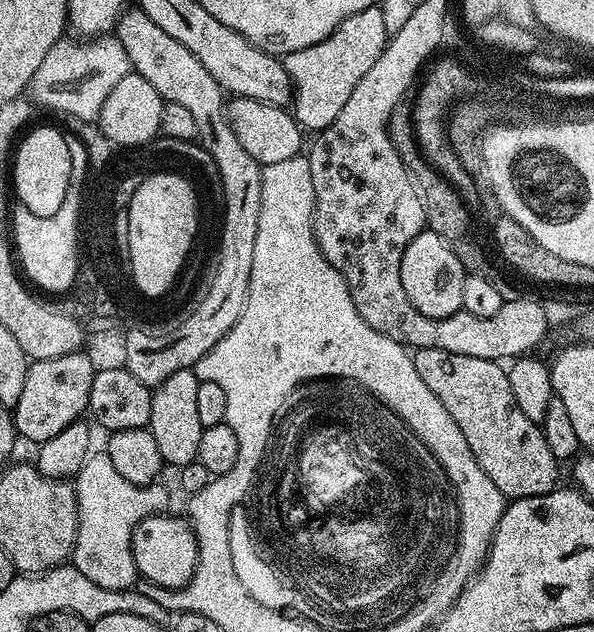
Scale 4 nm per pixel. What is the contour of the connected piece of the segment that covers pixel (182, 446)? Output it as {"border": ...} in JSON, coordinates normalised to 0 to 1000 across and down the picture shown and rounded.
{"border":[[[322,582],[300,585],[300,592],[286,592],[279,604],[261,609],[253,642],[253,668],[249,676],[259,687],[259,699],[266,699],[266,718],[273,718],[278,736],[303,742],[330,726],[333,698],[340,695],[343,676],[333,668],[333,611],[337,600]]]}

